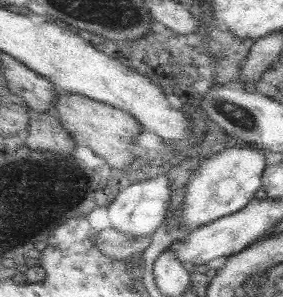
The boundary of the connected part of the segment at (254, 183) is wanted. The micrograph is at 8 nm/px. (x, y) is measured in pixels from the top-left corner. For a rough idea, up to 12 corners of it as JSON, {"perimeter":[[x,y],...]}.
{"perimeter":[[224,149],[186,185],[178,223],[200,229],[246,209],[266,155]]}

